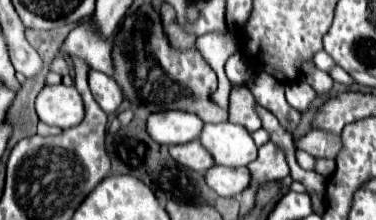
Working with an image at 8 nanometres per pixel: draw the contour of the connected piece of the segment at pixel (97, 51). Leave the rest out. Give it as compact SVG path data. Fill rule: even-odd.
M93 20L81 22L77 28L73 28L69 32L67 40L63 42L61 50L69 56L75 54L75 56L87 60L93 70L101 70L101 72L113 76L112 40L111 38L103 39L97 34Z

